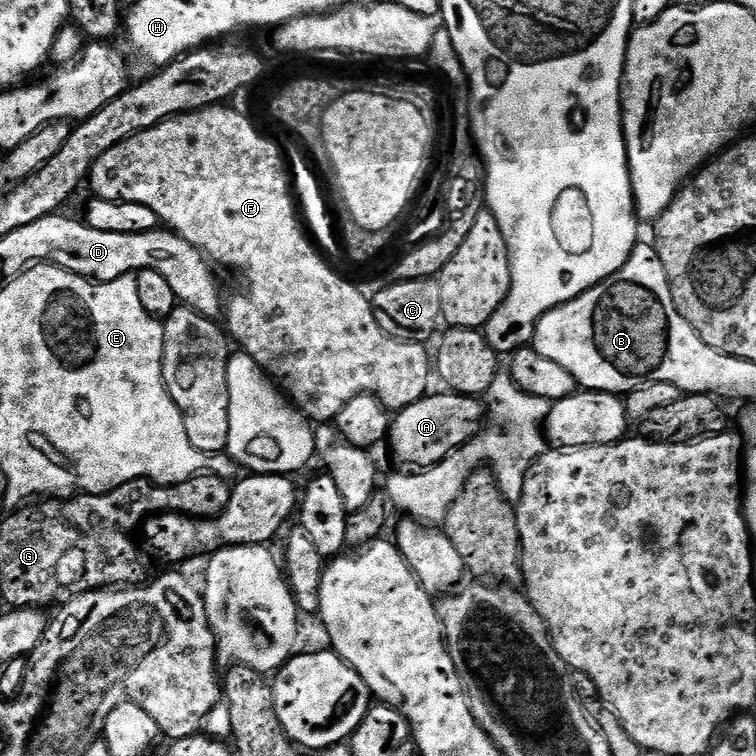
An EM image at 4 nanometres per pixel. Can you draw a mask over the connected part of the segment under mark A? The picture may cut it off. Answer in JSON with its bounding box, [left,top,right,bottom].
[387,390,485,469]

